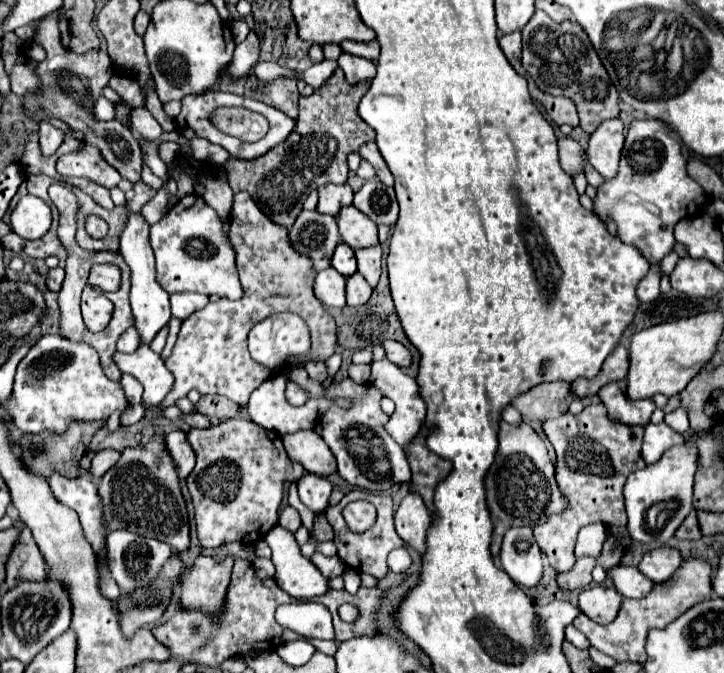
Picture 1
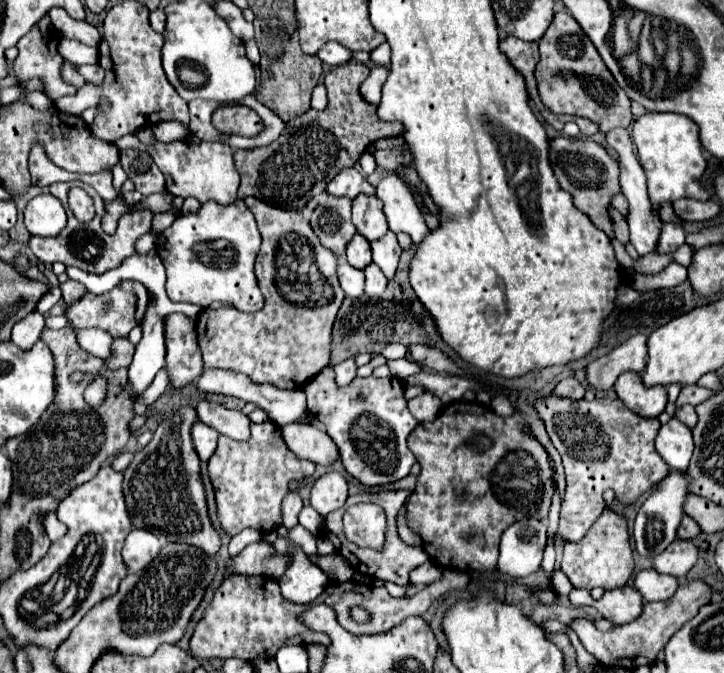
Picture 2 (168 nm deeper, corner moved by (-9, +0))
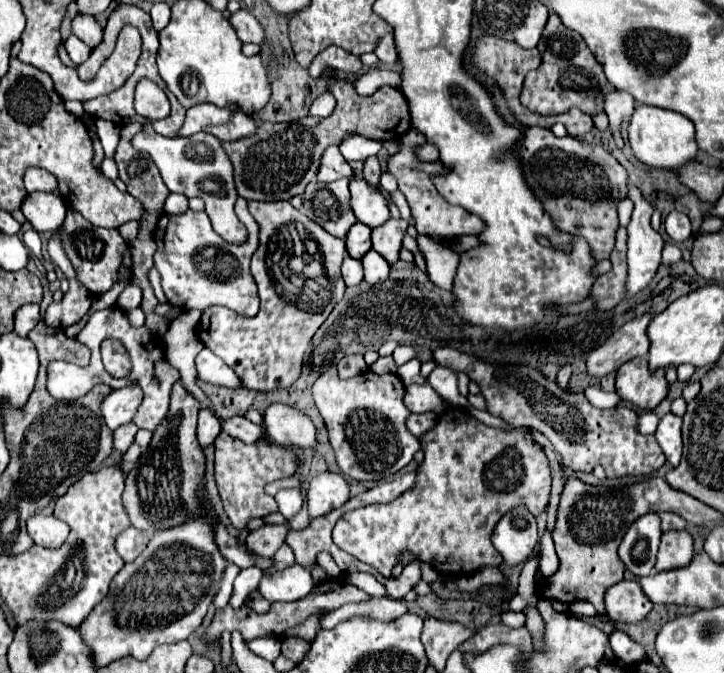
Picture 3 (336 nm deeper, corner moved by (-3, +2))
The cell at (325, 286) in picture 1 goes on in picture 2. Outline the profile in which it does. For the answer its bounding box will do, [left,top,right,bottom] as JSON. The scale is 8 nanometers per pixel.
[338,262,364,298]

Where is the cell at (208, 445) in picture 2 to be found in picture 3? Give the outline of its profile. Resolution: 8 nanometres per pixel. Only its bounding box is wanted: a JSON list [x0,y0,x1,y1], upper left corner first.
[196,410,222,448]

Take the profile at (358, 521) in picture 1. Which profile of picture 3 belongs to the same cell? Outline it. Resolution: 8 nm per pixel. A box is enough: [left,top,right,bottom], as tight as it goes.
[334,406,550,576]

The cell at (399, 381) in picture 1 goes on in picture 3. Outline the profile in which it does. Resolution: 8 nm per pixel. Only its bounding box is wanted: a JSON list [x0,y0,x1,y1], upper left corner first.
[404,384,442,414]

